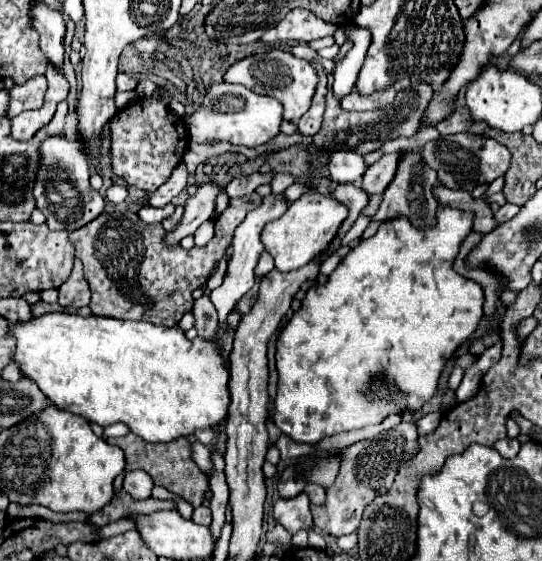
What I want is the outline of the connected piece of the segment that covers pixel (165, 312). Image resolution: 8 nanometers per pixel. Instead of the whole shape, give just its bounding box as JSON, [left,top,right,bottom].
[71,192,261,326]

